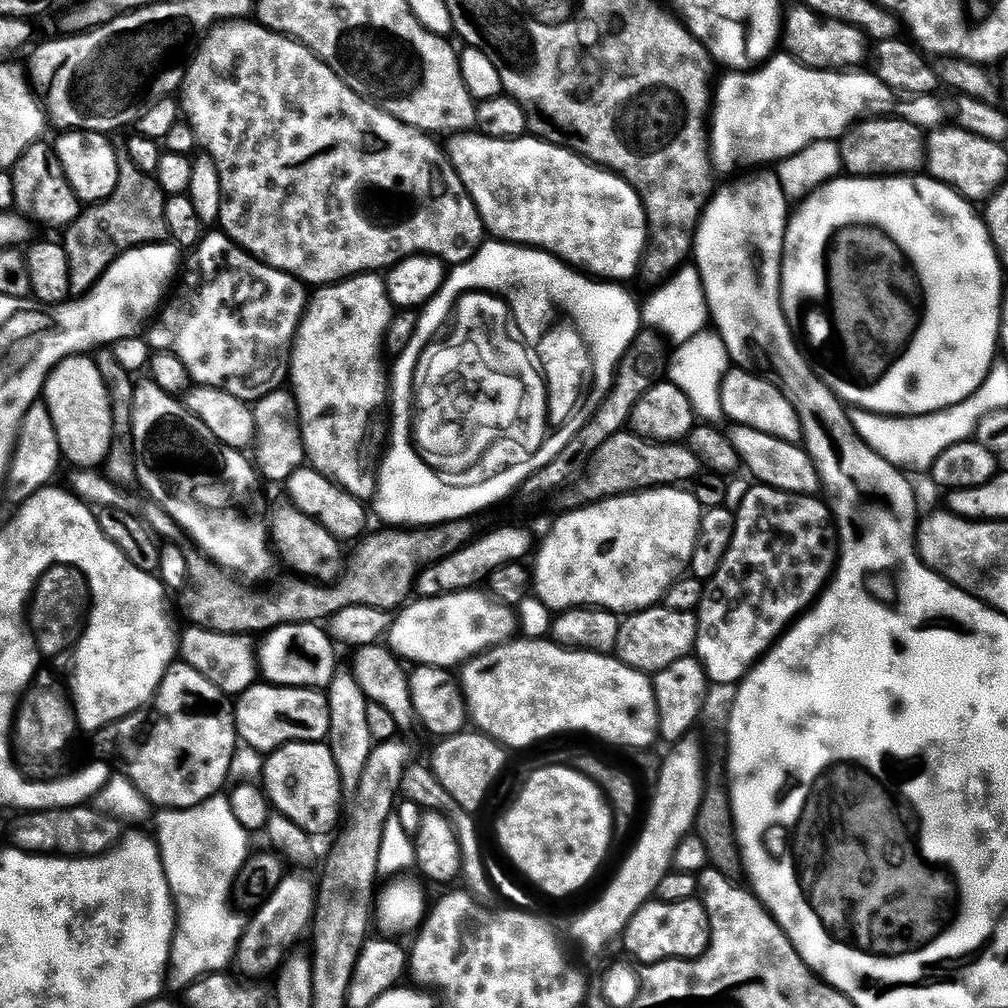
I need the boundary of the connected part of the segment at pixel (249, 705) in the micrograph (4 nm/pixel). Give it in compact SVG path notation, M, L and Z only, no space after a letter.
M257 682L240 693L234 707L239 739L263 754L271 754L287 744L327 741L330 730L328 697L315 688L281 688L279 684Z

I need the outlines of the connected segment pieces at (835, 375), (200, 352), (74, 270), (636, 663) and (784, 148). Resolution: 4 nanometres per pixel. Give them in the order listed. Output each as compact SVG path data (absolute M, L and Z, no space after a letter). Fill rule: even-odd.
M927 174L889 176L887 178L837 178L828 181L817 192L811 192L805 200L799 201L797 208L800 209L797 212L795 209L791 213L788 229L786 230L786 238L784 239L784 265L780 275L780 301L784 303L784 313L788 319L788 324L792 327L792 332L796 336L797 341L802 345L804 356L809 361L814 362L820 379L832 391L833 397L839 398L841 396L846 403L853 404L851 406L853 409L874 412L881 416L929 416L931 412L940 412L944 408L949 408L966 398L970 398L970 394L974 394L978 390L978 386L982 386L982 382L988 377L988 371L992 369L992 365L997 363L998 356L996 356L996 352L998 353L1000 342L1000 309L1002 307L1000 283L1004 280L1005 269L1001 265L1000 257L996 254L996 247L992 244L985 217L981 213L979 216L972 209L975 207L965 200L960 193L955 192L947 184L942 184L940 181L932 179Z
M228 248L228 260L224 260L224 252L220 252L212 264L216 264L216 268L208 272L208 280L200 280L200 296L196 296L196 280L184 280L192 284L192 288L188 288L184 296L173 295L163 305L162 311L155 317L156 325L154 320L147 329L146 339L156 352L177 356L197 385L223 388L240 400L261 400L266 394L281 391L289 379L292 341L300 329L304 309L308 307L309 293L296 277L263 264L249 256L243 248L236 252Z
M127 150L117 151L116 157L120 173L118 186L114 186L114 194L110 194L110 198L101 200L99 204L85 207L63 233L62 243L70 274L70 293L76 298L85 296L100 281L104 271L122 254L144 244L158 244L169 239L164 214L166 197L155 175L138 170Z
M665 606L643 608L641 612L625 615L620 622L615 657L626 666L639 672L655 674L666 670L666 666L678 662L678 658L693 655L698 638L697 613L683 612Z
M768 62L755 70L732 70L727 73L728 77L724 81L717 83L714 88L714 111L710 116L710 155L715 171L732 172L735 168L748 168L744 170L752 170L757 166L772 166L781 160L790 158L794 154L798 154L802 150L806 150L806 146L810 146L816 140L835 140L839 141L844 133L852 127L853 124L863 121L865 118L895 118L897 120L905 120L914 126L918 126L922 130L935 130L945 123L944 120L944 104L939 100L939 95L918 96L915 98L901 98L892 89L887 88L880 79L874 74L863 76L860 70L825 70L823 68L808 68L804 64L788 62L788 65L780 72L780 88L776 85L776 68L775 63ZM780 92L780 96L784 101L780 105L776 105L776 95Z

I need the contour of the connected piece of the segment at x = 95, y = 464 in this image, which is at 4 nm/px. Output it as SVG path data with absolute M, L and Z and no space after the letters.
M88 354L68 356L50 375L44 384L42 403L54 418L54 430L58 434L60 455L76 470L96 470L110 454L114 418L110 402L109 381L104 381L98 365Z

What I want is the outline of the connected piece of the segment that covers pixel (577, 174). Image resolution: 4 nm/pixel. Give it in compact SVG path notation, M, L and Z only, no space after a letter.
M456 134L446 144L446 155L451 160L454 170L462 178L464 188L470 194L470 198L476 203L478 214L484 220L484 227L493 237L501 241L538 248L541 252L550 252L563 260L565 264L605 282L628 282L632 275L639 273L642 268L644 253L648 247L648 218L644 215L644 203L640 201L640 194L635 188L631 188L624 179L614 172L603 168L597 168L595 164L589 164L583 156L577 156L571 148L559 148L556 144L549 144L547 140L539 138L521 138L518 140L495 140L489 136L479 134Z

